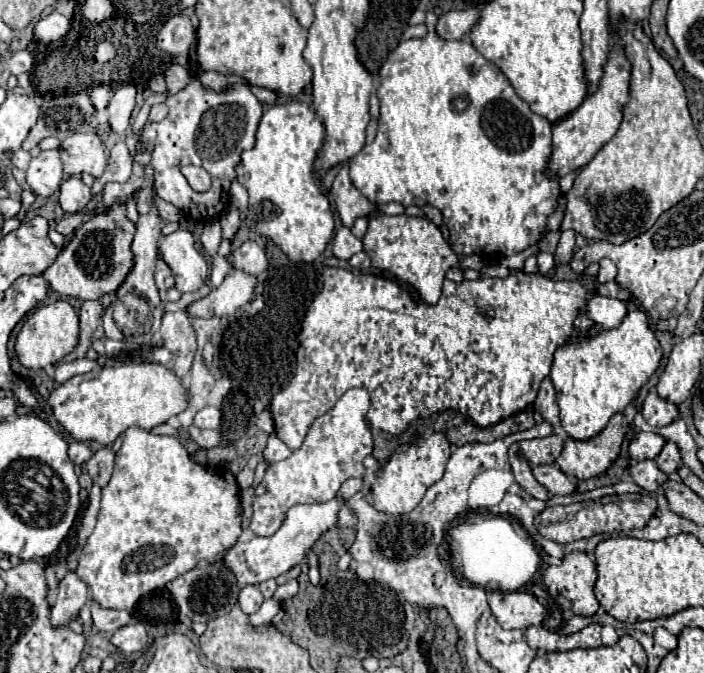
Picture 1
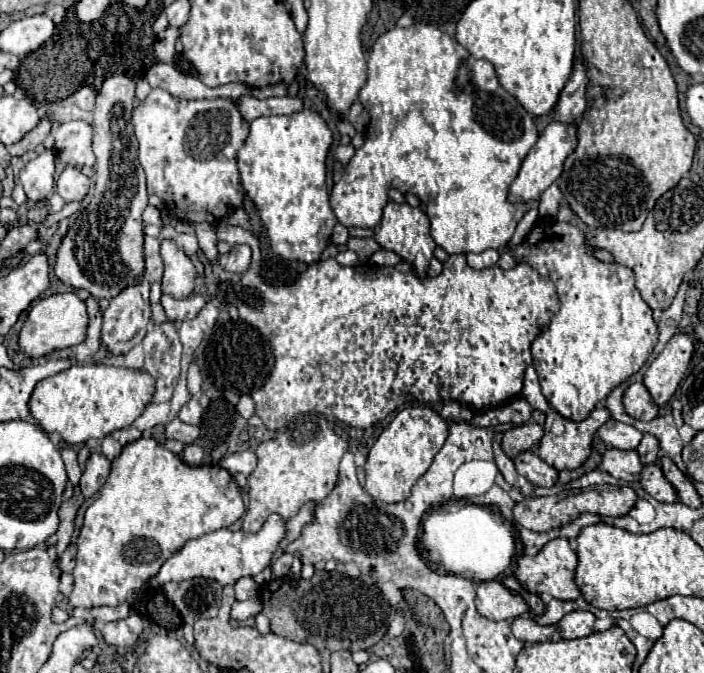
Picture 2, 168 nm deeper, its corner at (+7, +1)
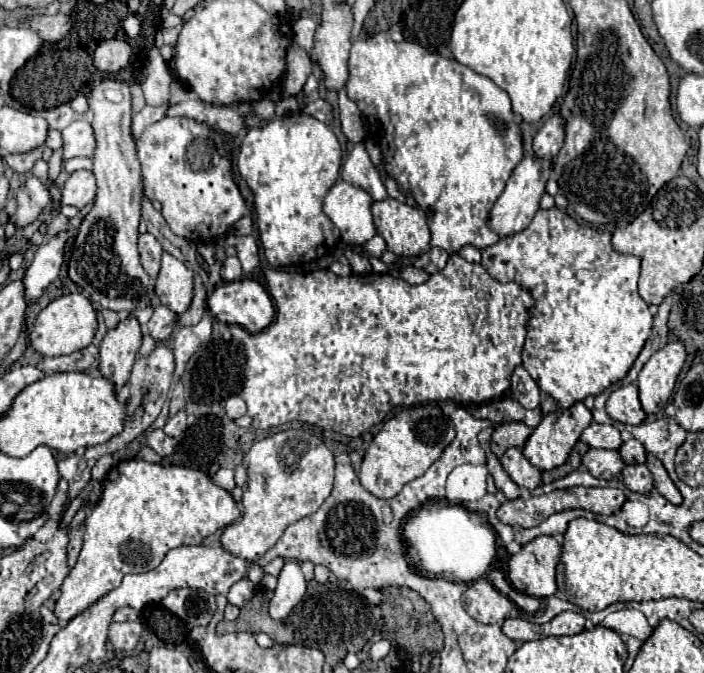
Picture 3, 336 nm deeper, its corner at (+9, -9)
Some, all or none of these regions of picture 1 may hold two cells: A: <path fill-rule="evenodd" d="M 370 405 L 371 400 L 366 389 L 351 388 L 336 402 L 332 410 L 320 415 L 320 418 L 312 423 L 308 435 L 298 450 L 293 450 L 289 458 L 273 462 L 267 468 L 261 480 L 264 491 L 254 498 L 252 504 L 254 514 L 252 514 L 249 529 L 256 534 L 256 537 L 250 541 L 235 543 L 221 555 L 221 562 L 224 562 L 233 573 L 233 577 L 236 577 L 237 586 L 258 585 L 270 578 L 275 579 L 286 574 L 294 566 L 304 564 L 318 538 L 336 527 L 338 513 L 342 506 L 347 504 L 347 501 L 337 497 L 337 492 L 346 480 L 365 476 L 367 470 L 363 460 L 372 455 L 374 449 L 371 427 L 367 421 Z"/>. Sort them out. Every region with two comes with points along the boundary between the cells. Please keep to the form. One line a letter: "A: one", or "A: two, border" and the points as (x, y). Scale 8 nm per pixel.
A: two, border (336, 497), (322, 502), (297, 503), (284, 515), (283, 522), (272, 535), (256, 536)

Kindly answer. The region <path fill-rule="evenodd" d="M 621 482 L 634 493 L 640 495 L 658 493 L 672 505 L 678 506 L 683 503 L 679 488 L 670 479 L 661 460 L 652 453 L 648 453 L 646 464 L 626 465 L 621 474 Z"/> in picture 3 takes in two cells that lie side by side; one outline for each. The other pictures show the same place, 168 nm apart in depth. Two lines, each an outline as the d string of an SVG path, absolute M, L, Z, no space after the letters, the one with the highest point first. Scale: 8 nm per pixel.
M648 453L646 464L653 475L655 493L663 495L663 498L670 501L672 505L681 505L683 496L681 496L679 488L670 479L661 460L652 455L652 453Z
M647 464L626 465L621 474L621 482L626 485L627 489L640 495L655 493L653 475Z

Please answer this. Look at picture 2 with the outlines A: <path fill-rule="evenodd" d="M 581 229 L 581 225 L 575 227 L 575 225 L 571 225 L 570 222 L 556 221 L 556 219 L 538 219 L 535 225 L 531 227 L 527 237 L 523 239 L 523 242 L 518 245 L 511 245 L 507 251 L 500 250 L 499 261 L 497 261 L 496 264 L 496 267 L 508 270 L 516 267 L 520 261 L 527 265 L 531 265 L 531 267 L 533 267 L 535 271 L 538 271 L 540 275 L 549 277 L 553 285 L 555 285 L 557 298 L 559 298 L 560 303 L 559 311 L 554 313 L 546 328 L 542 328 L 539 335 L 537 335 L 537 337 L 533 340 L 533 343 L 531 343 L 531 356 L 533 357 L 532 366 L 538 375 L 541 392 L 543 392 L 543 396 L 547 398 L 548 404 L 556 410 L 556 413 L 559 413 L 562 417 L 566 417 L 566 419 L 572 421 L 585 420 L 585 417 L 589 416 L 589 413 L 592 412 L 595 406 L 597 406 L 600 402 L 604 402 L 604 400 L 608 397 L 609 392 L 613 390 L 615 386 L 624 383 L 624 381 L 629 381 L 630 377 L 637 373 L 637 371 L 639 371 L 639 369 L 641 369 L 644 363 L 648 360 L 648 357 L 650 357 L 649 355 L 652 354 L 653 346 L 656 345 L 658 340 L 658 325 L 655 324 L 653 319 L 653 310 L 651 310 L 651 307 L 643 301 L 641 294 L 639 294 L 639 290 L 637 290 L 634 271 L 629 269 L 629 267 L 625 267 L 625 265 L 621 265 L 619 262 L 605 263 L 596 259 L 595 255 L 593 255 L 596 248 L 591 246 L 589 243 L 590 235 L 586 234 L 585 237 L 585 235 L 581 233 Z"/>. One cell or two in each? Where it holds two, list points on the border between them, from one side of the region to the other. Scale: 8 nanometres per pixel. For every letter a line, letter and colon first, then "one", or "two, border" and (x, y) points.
A: one

